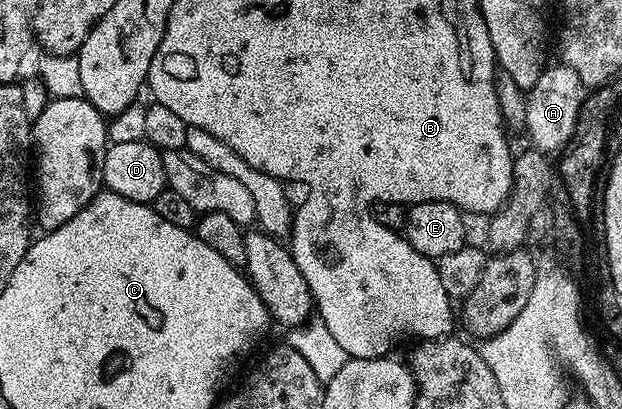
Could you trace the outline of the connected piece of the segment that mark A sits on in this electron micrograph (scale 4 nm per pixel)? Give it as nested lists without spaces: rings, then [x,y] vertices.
[[[558,62],[555,68],[543,67],[540,78],[525,93],[526,98],[526,126],[525,135],[530,135],[530,140],[535,149],[543,154],[561,153],[562,149],[572,138],[572,130],[576,130],[576,118],[580,114],[580,106],[584,99],[584,85],[580,82],[578,75],[568,65]]]

